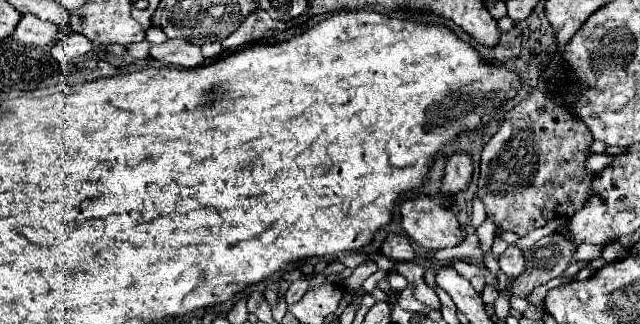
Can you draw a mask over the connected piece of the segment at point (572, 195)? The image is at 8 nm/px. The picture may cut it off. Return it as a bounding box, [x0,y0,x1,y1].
[477,90,595,238]

